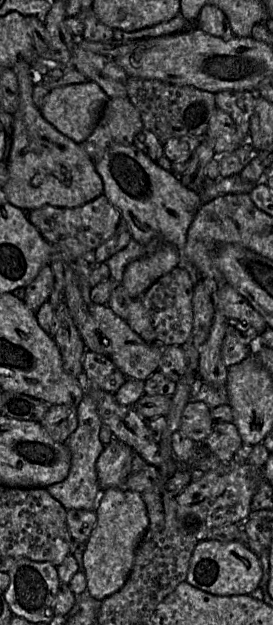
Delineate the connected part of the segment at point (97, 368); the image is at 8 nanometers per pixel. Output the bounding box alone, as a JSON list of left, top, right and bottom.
[83,350,128,394]

